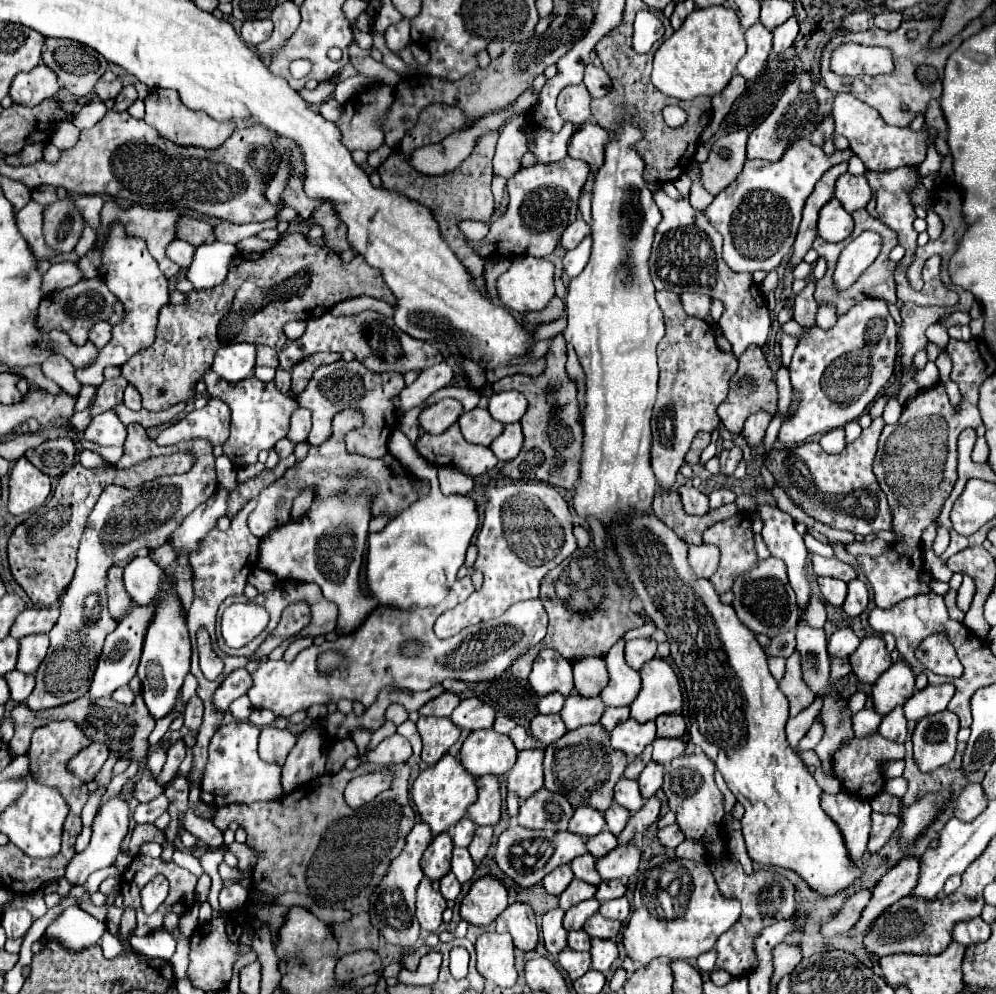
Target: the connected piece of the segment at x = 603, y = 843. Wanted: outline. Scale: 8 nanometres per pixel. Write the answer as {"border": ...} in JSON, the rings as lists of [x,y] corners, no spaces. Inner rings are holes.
{"border":[[[601,831],[599,835],[587,839],[587,851],[589,851],[595,859],[607,855],[607,853],[609,853],[611,849],[615,849],[615,847],[617,847],[617,837],[615,837],[613,833],[609,833],[609,831]]]}

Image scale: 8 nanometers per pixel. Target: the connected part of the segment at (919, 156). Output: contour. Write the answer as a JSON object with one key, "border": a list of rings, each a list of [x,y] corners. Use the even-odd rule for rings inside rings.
{"border":[[[839,93],[833,101],[833,119],[835,119],[835,133],[843,135],[849,139],[851,151],[865,163],[869,171],[893,171],[899,167],[917,167],[923,163],[927,157],[927,147],[931,143],[931,129],[935,129],[933,137],[937,137],[941,131],[947,129],[945,117],[941,113],[941,107],[938,101],[932,100],[927,107],[925,115],[925,127],[919,131],[913,131],[911,127],[889,127],[881,115],[865,105],[863,101],[855,99],[849,93]]]}

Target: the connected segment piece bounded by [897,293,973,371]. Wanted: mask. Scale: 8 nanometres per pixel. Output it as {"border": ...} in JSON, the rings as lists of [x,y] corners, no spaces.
{"border":[[[961,295],[961,301],[955,307],[921,307],[915,303],[905,303],[901,307],[901,329],[897,333],[901,345],[901,367],[903,371],[913,365],[917,351],[927,349],[925,329],[937,323],[943,315],[953,311],[969,311],[973,305],[973,295]]]}

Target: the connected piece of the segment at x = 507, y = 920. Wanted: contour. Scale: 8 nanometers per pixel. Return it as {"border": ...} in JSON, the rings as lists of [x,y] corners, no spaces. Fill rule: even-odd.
{"border":[[[511,903],[497,919],[495,919],[497,933],[509,933],[513,943],[521,951],[533,951],[537,945],[537,925],[535,913],[525,903]]]}

